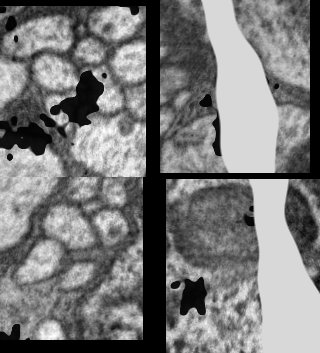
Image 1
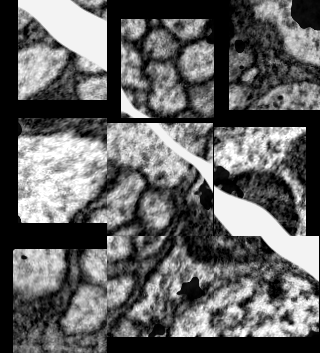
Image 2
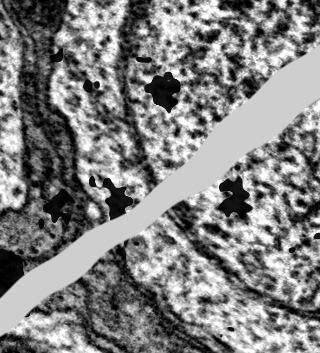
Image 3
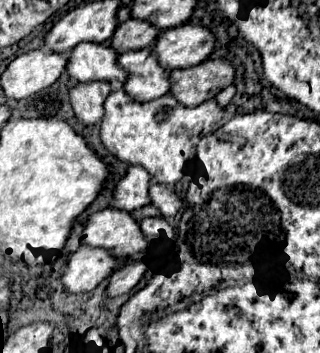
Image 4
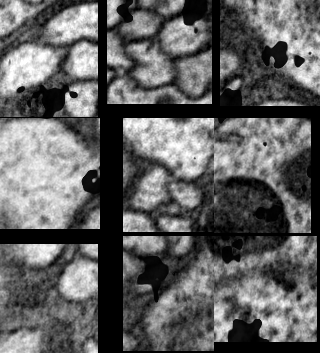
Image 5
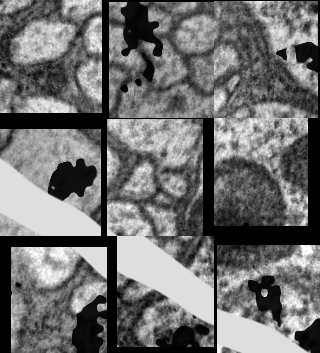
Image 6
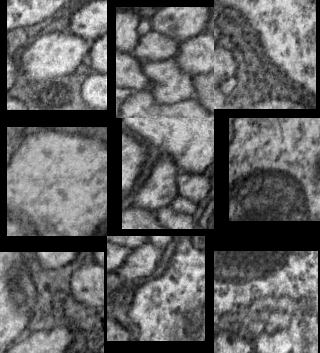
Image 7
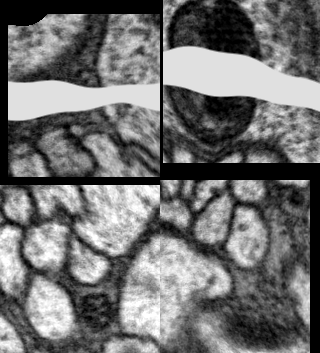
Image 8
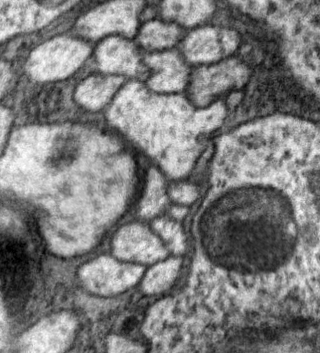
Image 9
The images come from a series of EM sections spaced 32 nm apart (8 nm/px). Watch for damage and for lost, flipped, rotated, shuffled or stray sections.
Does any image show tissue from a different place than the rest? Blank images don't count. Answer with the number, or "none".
3

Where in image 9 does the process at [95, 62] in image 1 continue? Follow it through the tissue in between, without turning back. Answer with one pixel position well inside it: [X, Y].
[157, 35]

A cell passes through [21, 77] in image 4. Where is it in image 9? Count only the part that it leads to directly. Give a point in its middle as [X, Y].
[60, 59]

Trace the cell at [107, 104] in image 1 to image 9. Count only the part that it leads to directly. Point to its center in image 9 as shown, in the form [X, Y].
[171, 75]

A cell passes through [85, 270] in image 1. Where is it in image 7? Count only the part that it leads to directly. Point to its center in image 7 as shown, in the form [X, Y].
[145, 260]

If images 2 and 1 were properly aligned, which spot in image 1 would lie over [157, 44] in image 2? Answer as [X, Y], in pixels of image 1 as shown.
[89, 51]

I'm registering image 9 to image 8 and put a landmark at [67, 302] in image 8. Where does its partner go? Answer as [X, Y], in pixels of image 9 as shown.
[58, 76]

